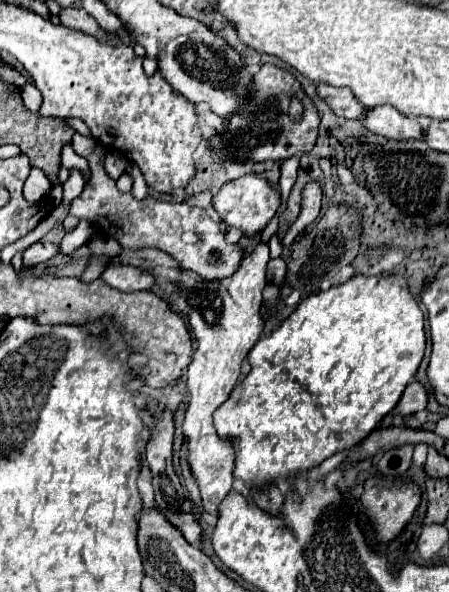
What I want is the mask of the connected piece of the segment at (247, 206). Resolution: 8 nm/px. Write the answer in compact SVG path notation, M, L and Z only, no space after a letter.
M244 175L238 177L234 181L228 181L212 199L212 205L216 209L216 213L220 215L222 223L226 229L242 229L244 237L252 237L256 233L260 233L266 223L276 215L278 207L280 207L280 193L274 191L266 179L262 175Z

